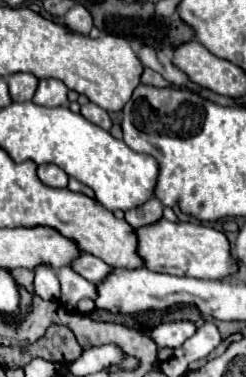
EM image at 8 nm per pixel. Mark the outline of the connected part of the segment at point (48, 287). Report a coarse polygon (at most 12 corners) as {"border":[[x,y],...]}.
{"border":[[37,266],[35,292],[57,300],[59,282],[49,266]]}

